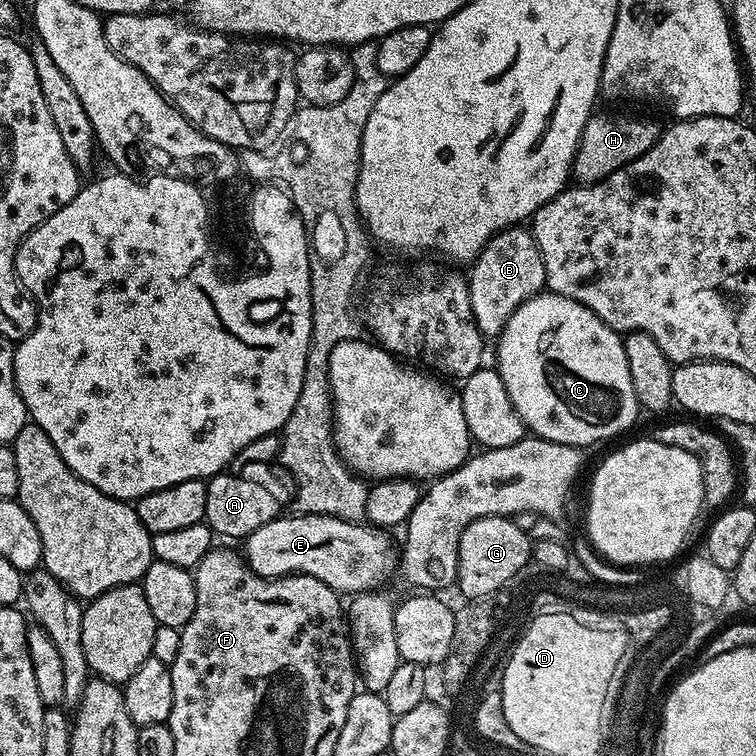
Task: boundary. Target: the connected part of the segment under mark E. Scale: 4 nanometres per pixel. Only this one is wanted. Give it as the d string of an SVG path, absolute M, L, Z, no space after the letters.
M281 514L275 520L266 522L266 526L258 526L243 541L242 555L249 568L260 576L275 578L289 574L313 576L326 586L330 586L336 593L355 594L357 592L371 592L379 589L380 584L388 576L388 571L394 568L394 548L387 531L364 522L353 522L334 518L333 516L319 516L318 514Z

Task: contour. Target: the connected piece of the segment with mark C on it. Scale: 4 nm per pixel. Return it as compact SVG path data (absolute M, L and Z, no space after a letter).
M541 290L530 297L506 322L496 344L494 368L499 372L514 410L531 435L559 444L596 444L624 432L636 420L638 405L634 382L630 382L630 366L626 366L626 350L621 333L615 332L598 314L574 302L574 298Z

